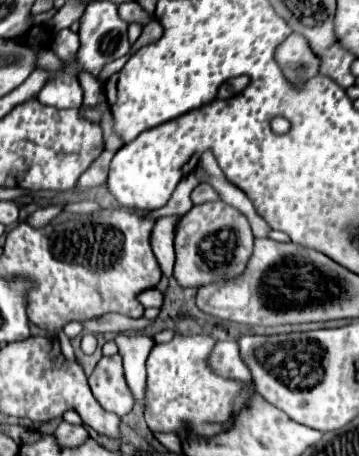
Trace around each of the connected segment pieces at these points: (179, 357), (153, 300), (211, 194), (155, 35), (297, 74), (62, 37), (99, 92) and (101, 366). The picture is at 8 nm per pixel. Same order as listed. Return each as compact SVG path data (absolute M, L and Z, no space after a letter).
M176 333L172 341L168 343L156 343L150 351L148 357L148 385L146 385L146 407L144 407L144 415L146 415L146 423L152 431L164 431L164 433L180 433L182 427L186 425L192 433L196 435L216 435L220 431L212 431L210 427L220 427L220 429L228 429L236 411L240 407L246 405L246 399L252 391L252 383L238 383L234 379L224 379L216 373L210 371L208 367L208 355L214 347L214 339L208 335L180 335Z
M148 289L148 291L140 293L138 299L140 299L140 303L142 303L144 307L162 307L164 295L162 295L162 291L158 291L158 289Z
M198 183L192 191L192 203L206 203L206 201L218 201L220 197L216 197L216 191L212 189L212 185L208 183Z
M152 19L148 25L144 25L142 35L140 35L138 41L132 45L132 53L136 53L138 49L142 49L144 45L150 45L150 43L158 41L160 37L162 37L162 25L160 25L156 19Z
M292 33L276 47L276 63L292 83L300 83L318 73L318 57L310 51L302 35Z
M64 29L64 31L58 31L52 39L52 51L64 61L64 63L74 63L76 61L76 53L80 49L80 41L78 41L78 35L72 33L70 29Z
M80 73L78 77L82 89L84 89L84 105L98 105L105 100L102 83L96 77L90 77L90 73Z
M102 357L88 377L88 385L96 397L96 401L106 409L116 413L118 417L124 417L132 411L134 399L124 381L124 369L122 369L122 357Z

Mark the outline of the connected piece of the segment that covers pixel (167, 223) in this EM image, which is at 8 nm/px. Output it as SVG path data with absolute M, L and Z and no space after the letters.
M162 217L154 223L154 229L150 233L150 245L156 255L156 261L160 265L160 271L164 277L172 275L174 267L174 225L178 223L178 217Z

